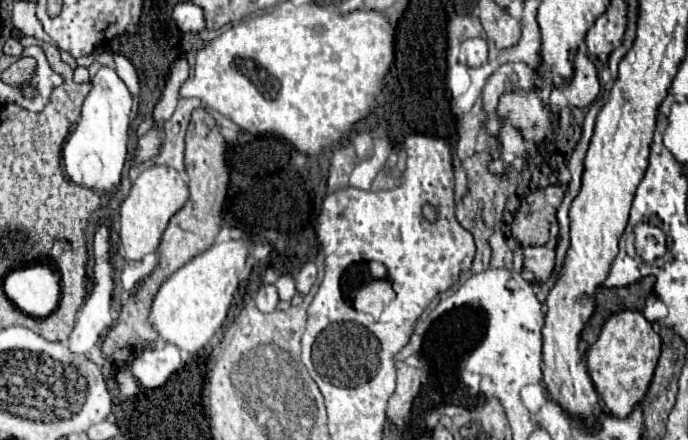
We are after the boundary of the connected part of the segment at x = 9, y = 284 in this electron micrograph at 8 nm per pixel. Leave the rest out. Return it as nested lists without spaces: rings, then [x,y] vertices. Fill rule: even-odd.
[[[47,258],[11,270],[3,280],[3,290],[13,306],[33,318],[51,316],[61,298],[61,276]]]

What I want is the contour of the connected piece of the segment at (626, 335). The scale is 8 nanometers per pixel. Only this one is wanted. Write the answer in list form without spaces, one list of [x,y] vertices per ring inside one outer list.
[[[623,310],[613,314],[605,322],[597,342],[587,350],[585,364],[595,384],[595,390],[617,418],[627,418],[633,412],[633,408],[645,398],[653,380],[659,354],[661,336],[655,332],[653,324],[645,320],[641,312]]]

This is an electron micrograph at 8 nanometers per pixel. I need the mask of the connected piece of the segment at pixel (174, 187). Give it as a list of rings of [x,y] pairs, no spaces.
[[[151,166],[139,174],[133,182],[129,196],[121,204],[121,230],[119,240],[125,248],[129,260],[143,260],[145,254],[151,254],[159,248],[161,236],[175,212],[183,208],[189,198],[189,186],[183,182],[181,174],[169,166]]]

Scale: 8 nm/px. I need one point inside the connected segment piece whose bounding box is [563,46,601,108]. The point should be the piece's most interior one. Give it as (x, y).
(583, 88)

